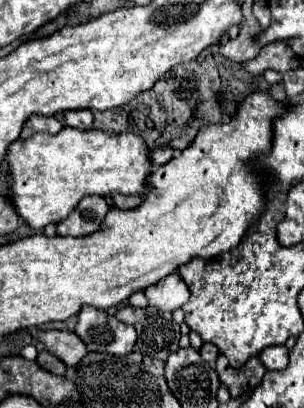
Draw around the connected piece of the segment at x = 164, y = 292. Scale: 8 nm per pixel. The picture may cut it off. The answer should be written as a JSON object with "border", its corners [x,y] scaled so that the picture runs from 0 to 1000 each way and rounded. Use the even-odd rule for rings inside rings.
{"border":[[[566,669],[566,674],[539,679],[526,694],[493,699],[480,708],[480,728],[487,728],[493,748],[507,748],[533,762],[572,762],[618,738],[625,713],[618,713],[612,694],[592,684],[592,674]]]}

